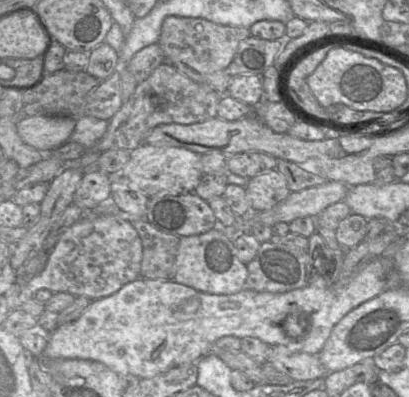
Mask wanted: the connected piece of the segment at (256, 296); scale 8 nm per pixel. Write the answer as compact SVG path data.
M384 257L374 258L367 262L349 281L336 281L333 284L327 283L309 283L305 287L298 288L283 293L257 292L253 290L243 289L234 294L215 295L199 292L188 286L179 284L171 280L150 280L138 278L133 282L124 285L116 293L93 300L90 305L83 311L80 317L68 324L59 325L49 334L46 348L42 354L44 360L54 359L79 359L99 362L118 375L132 375L139 379L152 378L168 370L181 365L198 362L202 357L208 355L213 350L213 343L224 336L235 336L239 339L245 337L258 338L269 346L283 345L295 351L302 351L309 354L319 354L323 349L327 339L329 338L334 326L351 310L358 307L362 303L378 296L386 289L386 270L387 259Z

